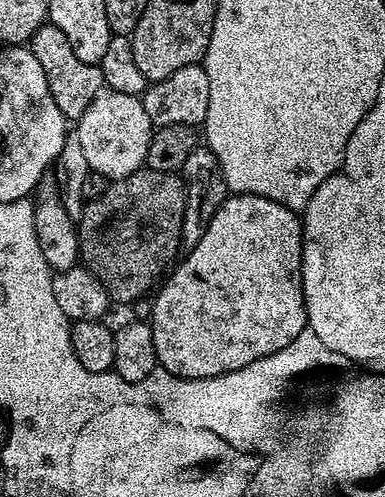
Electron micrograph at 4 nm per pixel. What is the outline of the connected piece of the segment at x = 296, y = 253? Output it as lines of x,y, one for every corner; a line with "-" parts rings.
231,194
225,198
217,208
216,214
209,220
208,228
201,236
201,240
198,240
195,247
188,249
182,258
178,265
166,275
165,281
158,287
159,295
151,302
149,325
153,332
155,360
162,369
168,370
179,378
221,376
230,370
245,368
245,364
253,364
253,360
261,360
261,356
281,352
285,344
293,344
293,340
297,340
297,336
301,336
301,332
308,329
307,309
303,299
303,223
300,215
296,211
285,208
285,204
277,204
277,200
265,200
265,196

